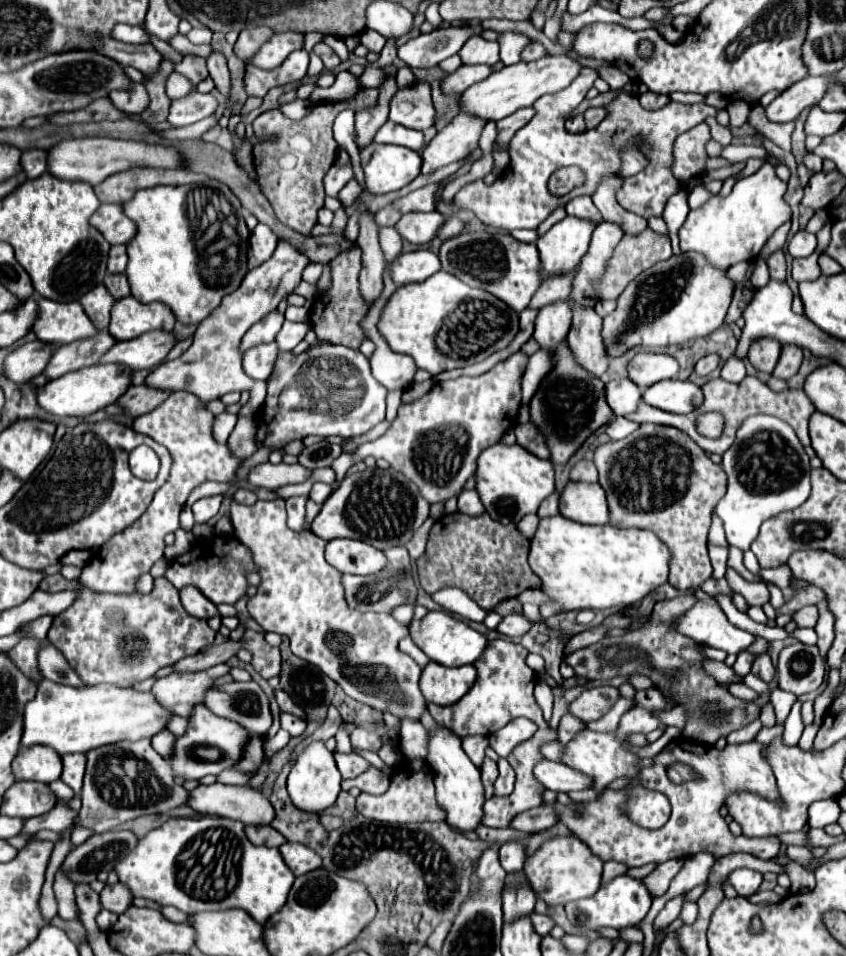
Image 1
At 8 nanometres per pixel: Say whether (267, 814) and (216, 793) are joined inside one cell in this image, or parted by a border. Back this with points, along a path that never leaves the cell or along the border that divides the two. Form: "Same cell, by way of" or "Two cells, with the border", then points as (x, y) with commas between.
Same cell, by way of (243, 801)

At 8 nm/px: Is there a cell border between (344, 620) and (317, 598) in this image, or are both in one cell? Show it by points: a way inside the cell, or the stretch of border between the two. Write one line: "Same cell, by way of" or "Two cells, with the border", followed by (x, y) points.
Same cell, by way of (326, 616)

